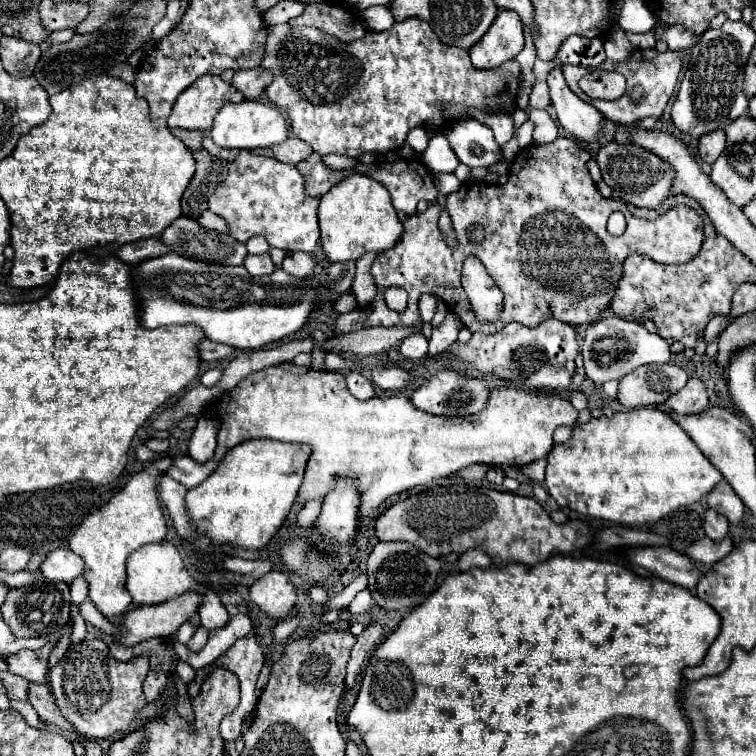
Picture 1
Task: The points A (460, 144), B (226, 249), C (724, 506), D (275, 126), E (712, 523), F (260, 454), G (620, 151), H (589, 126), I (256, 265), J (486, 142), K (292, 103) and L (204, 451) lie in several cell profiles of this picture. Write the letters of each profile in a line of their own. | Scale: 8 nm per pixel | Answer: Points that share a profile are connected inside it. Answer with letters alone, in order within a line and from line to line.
A J
B
C
D
E
F
G
H
I
K
L

